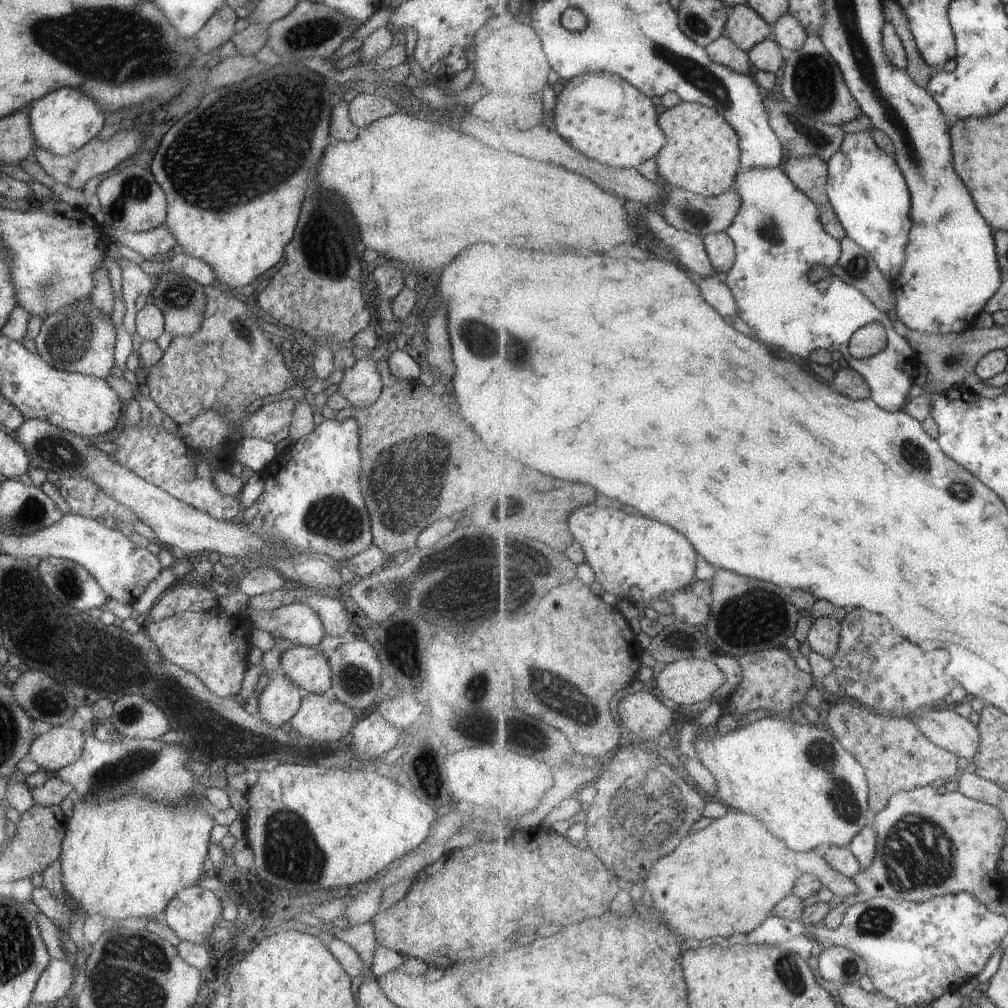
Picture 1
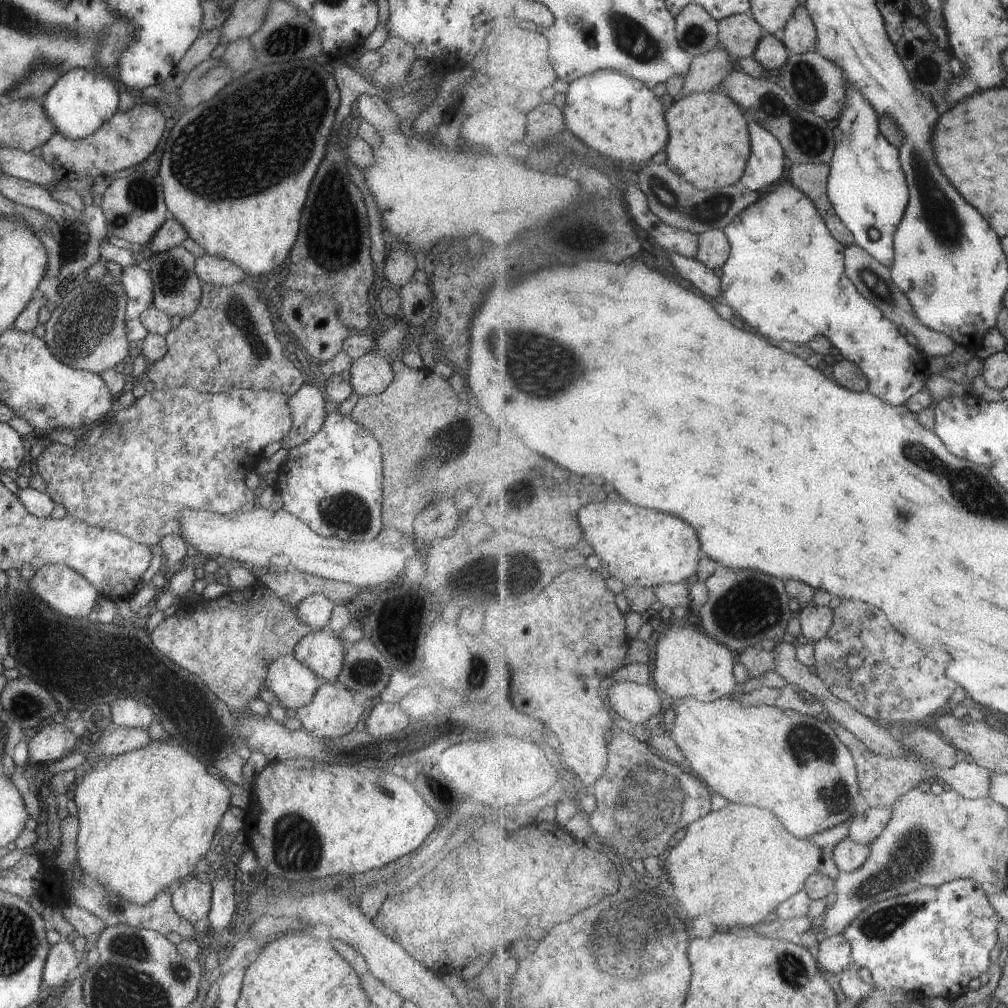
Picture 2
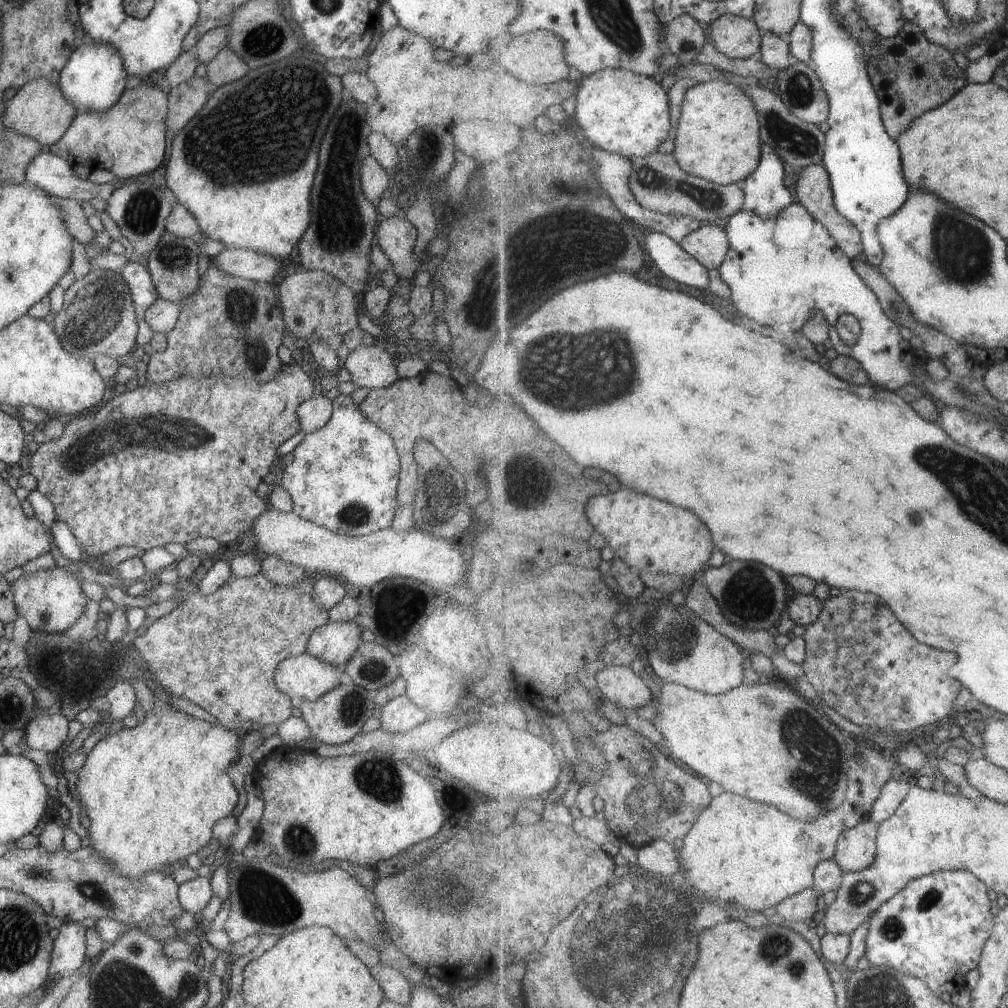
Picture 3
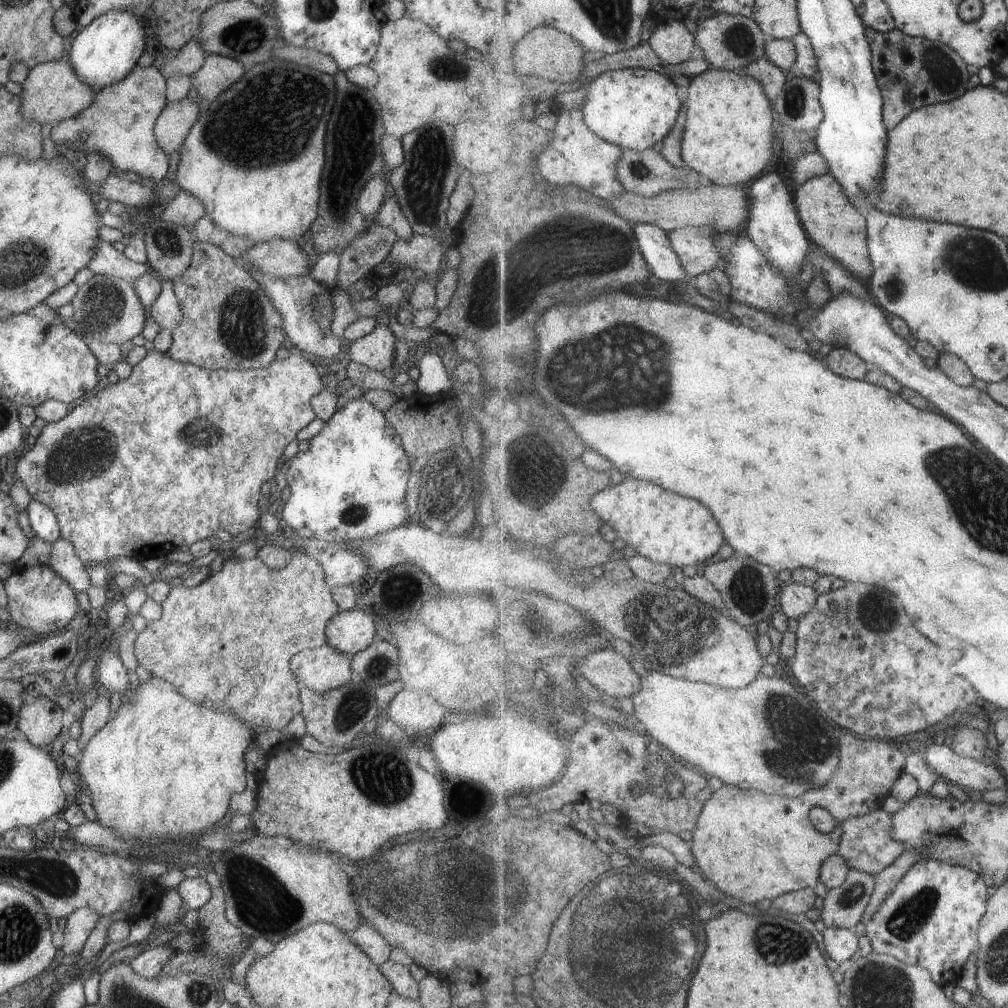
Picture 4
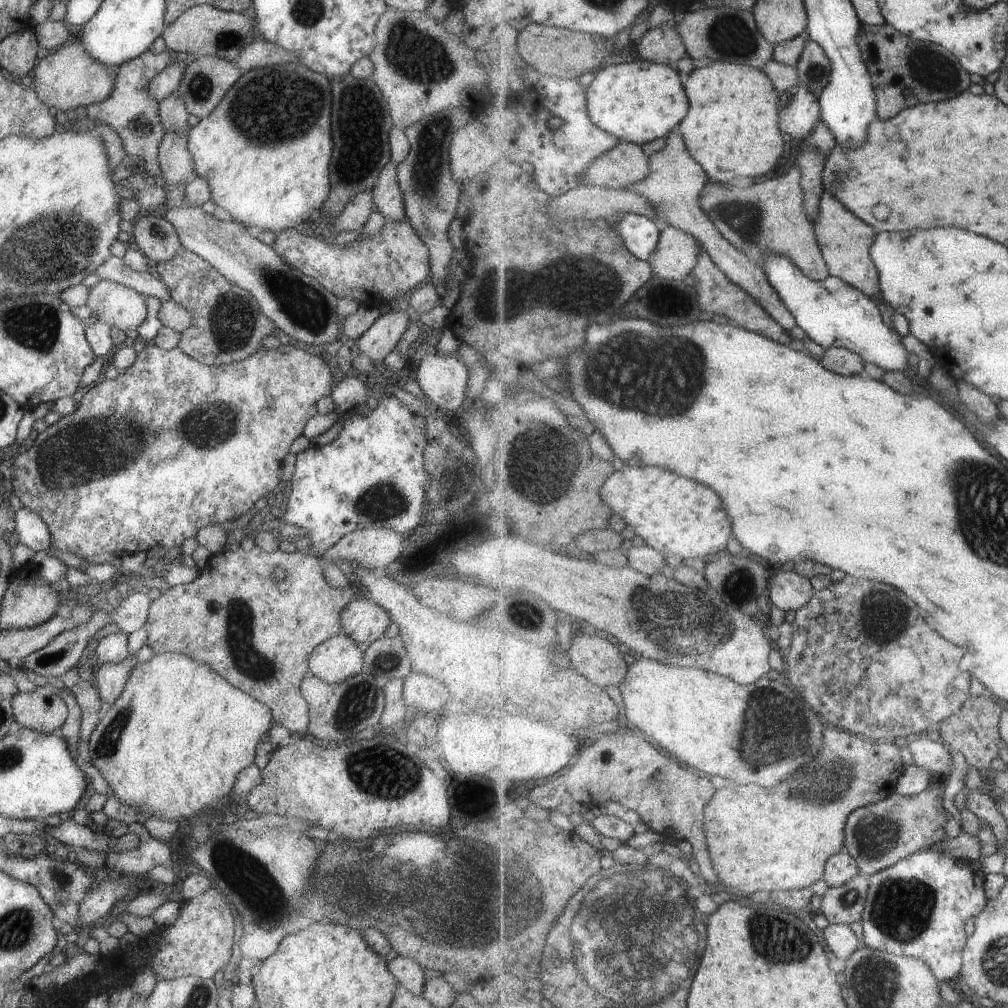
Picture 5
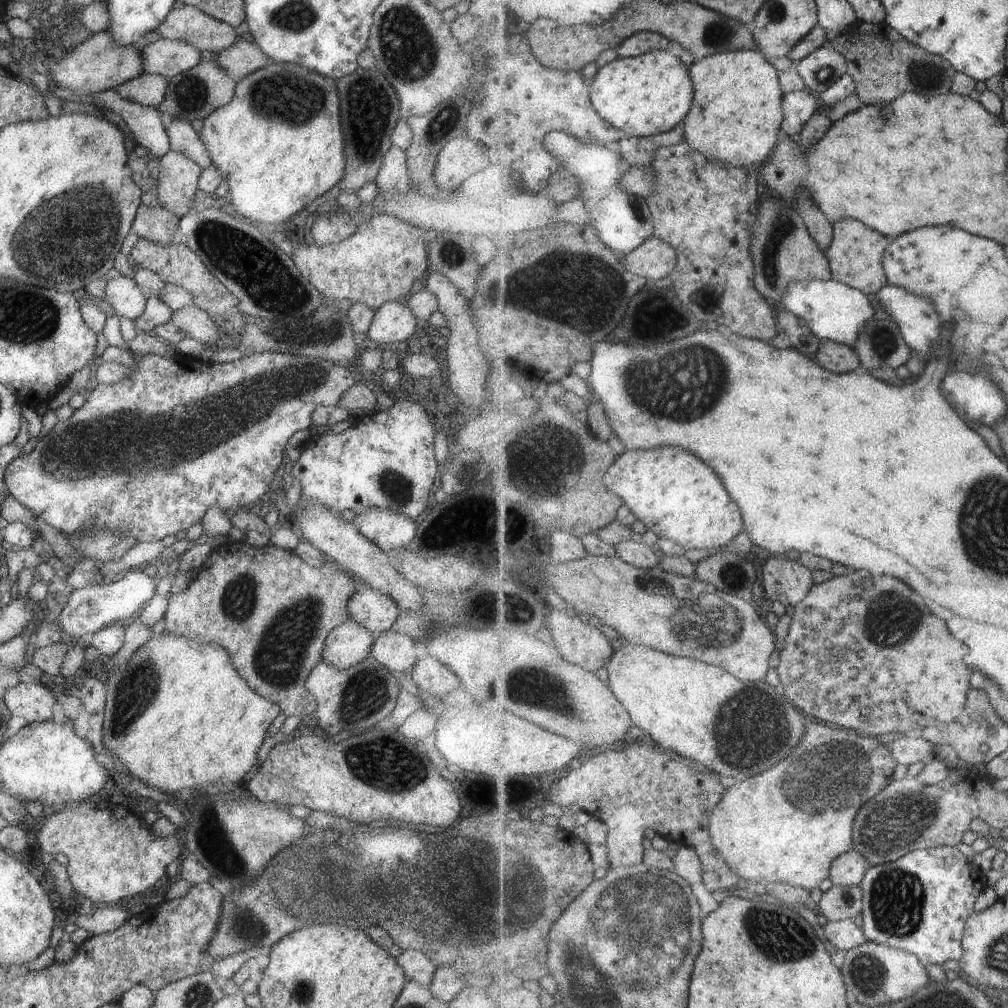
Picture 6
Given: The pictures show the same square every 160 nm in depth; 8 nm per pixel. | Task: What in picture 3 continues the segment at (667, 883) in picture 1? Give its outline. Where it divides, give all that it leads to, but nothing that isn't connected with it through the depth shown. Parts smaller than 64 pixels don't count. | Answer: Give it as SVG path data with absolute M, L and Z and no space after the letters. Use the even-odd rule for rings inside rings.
M859 746L855 762L860 764L850 770L850 785L843 806L825 813L814 821L791 820L781 810L767 806L735 793L725 792L712 799L711 806L702 812L691 832L683 839L684 845L678 851L680 866L685 878L691 880L695 892L707 894L709 898L719 898L723 902L737 900L749 910L765 912L771 906L776 907L785 899L795 896L815 884L815 869L825 861L833 860L838 848L839 837L863 822L869 822L876 800L882 794L882 788L892 778L901 773L894 757L879 750L870 750Z

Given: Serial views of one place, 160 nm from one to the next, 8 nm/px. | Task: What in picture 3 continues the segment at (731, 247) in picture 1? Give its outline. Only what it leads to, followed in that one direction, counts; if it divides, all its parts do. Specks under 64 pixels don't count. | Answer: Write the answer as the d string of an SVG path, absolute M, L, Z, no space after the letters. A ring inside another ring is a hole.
M711 223L702 224L679 244L710 271L721 267L730 251L726 228Z

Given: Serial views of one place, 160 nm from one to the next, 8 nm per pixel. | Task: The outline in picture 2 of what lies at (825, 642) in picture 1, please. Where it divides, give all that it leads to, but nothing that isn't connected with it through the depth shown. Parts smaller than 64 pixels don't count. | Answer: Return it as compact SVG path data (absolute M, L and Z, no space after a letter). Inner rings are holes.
M811 603L802 606L797 617L800 619L802 635L814 644L831 631L831 624L834 624L834 609L833 606L823 607Z

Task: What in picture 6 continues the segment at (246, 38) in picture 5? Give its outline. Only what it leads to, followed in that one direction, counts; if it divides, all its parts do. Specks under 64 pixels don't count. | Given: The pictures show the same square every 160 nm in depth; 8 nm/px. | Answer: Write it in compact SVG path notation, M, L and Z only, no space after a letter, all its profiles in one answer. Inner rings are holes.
M183 5L169 13L153 31L160 37L179 40L195 46L199 52L222 52L234 44L235 30L219 20L213 20L197 8Z

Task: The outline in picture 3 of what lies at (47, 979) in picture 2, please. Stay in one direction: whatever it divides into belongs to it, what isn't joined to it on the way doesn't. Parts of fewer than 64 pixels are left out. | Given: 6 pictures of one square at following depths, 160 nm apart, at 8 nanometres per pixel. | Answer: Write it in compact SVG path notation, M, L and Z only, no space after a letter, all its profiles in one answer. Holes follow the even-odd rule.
M73 921L58 927L58 936L52 942L48 974L54 977L75 972L85 958L85 928Z

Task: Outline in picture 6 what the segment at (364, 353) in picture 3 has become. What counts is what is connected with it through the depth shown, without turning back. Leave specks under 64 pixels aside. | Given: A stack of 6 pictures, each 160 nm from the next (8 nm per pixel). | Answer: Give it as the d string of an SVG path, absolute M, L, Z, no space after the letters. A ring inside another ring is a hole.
M404 299L386 301L374 311L366 331L367 343L381 347L382 343L405 341L415 333L415 319Z

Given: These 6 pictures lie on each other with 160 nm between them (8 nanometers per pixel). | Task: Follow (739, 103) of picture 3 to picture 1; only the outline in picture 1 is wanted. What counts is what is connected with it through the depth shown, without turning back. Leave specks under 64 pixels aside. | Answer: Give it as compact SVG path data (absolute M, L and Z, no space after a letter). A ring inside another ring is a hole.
M682 101L658 118L667 144L656 156L659 181L669 187L685 189L704 197L716 197L733 188L742 168L742 150L738 134L715 109Z

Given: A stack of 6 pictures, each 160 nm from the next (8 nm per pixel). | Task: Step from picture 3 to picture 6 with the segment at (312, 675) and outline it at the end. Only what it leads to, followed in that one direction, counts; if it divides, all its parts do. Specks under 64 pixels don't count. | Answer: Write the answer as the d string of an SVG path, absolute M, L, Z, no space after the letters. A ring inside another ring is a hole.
M349 617L331 628L323 644L321 660L335 668L350 668L369 656L374 640L375 635Z

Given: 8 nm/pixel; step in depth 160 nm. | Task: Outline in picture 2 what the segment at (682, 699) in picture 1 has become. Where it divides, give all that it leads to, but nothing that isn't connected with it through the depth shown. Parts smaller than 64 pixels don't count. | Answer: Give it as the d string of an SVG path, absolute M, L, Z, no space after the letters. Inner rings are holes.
M670 620L673 626L662 635L657 644L657 656L654 670L655 687L675 700L677 698L695 698L700 702L710 702L724 697L736 696L739 680L735 676L738 655L725 644L711 638L706 631L697 632L684 620Z

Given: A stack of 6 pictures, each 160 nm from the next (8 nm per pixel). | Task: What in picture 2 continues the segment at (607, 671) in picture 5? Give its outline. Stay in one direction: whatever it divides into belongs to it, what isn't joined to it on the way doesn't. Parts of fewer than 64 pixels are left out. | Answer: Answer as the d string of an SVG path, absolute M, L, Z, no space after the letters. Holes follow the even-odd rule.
M613 682L607 688L609 705L620 719L645 726L655 714L661 713L662 703L656 687L635 682Z

